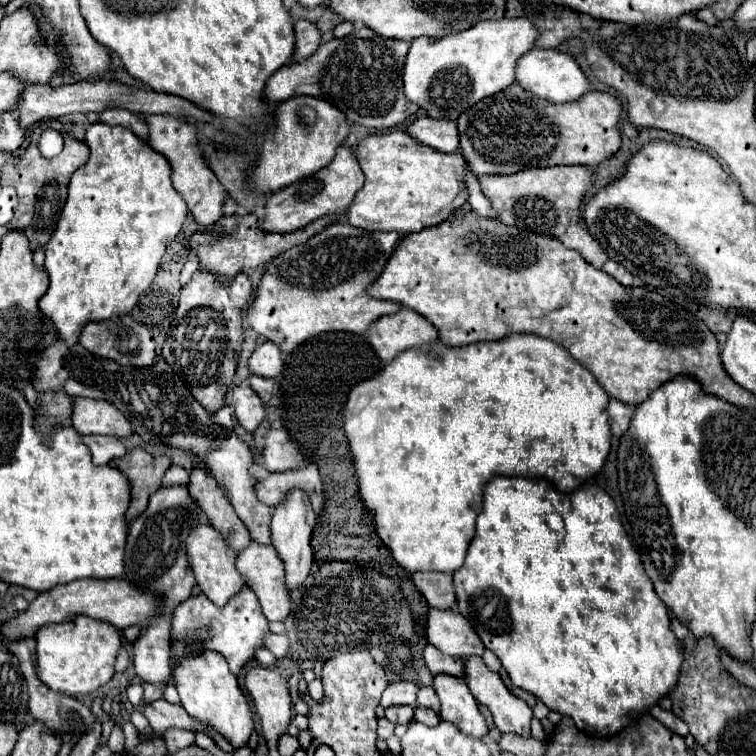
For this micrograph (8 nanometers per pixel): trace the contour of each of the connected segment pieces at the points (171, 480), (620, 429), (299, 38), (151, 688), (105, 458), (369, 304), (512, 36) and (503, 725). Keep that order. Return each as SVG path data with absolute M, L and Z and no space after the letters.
M172 465L164 479L162 479L162 487L172 487L172 485L186 485L188 483L188 473L186 469L182 469L180 465Z
M610 399L608 417L610 417L610 429L612 429L614 437L620 437L628 429L632 411L634 411L632 405L624 405L624 403L616 401L616 399Z
M294 21L294 35L296 35L296 47L294 47L294 61L304 61L310 57L318 45L320 45L320 31L310 21Z
M146 682L142 683L142 687L144 689L143 702L146 704L152 703L164 695L164 687L156 687L156 685Z
M88 435L88 437L84 437L84 443L90 447L92 461L96 465L106 465L112 459L126 455L126 445L118 437Z
M344 221L326 225L306 243L266 263L254 303L246 311L250 327L284 353L290 353L300 343L320 333L362 333L370 321L400 309L398 303L366 295L366 287L382 273L382 267L400 239L402 235L398 233L372 233L344 225Z
M500 19L500 21L478 21L478 25L462 31L462 33L454 33L454 35L446 35L442 39L432 39L432 37L418 37L412 41L412 47L408 51L408 57L406 57L406 63L404 63L404 95L408 101L416 103L420 107L422 113L426 113L428 117L432 119L450 119L450 121L456 121L460 117L460 113L464 113L470 105L478 103L480 99L488 97L488 95L494 95L498 91L504 91L508 85L514 83L514 65L518 61L518 57L522 57L522 53L534 49L534 41L538 37L538 31L534 29L534 25L528 21L528 19Z
M470 657L466 659L466 685L470 687L472 695L478 703L486 705L492 711L494 725L506 733L528 733L530 731L530 719L532 709L518 697L514 697L506 685L502 683L500 675L490 671L482 657Z

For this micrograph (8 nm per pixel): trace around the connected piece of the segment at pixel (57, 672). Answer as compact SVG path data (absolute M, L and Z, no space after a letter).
M76 617L64 623L46 625L36 633L38 677L50 689L66 695L92 693L114 675L114 661L122 647L122 635L114 625L92 617Z

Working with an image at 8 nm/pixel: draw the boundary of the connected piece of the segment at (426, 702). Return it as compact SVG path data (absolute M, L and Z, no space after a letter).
M420 687L420 689L418 689L418 703L416 703L416 705L418 705L418 707L430 707L430 709L434 709L434 711L438 713L440 703L438 703L436 691L434 691L432 687Z

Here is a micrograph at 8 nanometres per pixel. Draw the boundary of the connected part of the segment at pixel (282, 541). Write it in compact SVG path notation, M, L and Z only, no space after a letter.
M296 489L292 491L282 505L278 505L278 509L272 515L272 523L270 523L270 531L272 531L272 547L276 549L276 553L280 555L282 563L284 563L284 571L286 571L286 589L294 591L302 585L302 581L306 581L306 577L310 575L310 567L312 567L312 549L310 549L310 535L312 529L316 525L316 515L308 503L308 497Z

